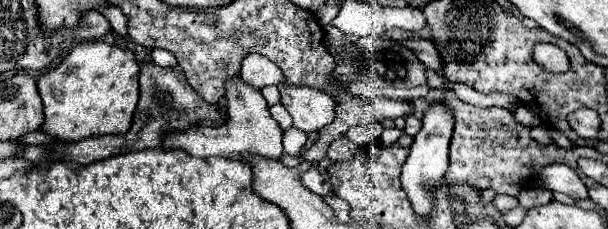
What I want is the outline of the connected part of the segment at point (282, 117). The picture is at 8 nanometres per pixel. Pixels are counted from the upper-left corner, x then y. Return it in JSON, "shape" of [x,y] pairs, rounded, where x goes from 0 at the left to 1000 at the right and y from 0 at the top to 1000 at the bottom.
{"shape":[[[452,454],[452,463],[442,463],[442,489],[446,507],[456,524],[456,541],[462,550],[462,568],[475,568],[482,550],[482,524],[475,507],[475,489],[462,463],[462,454]]]}

